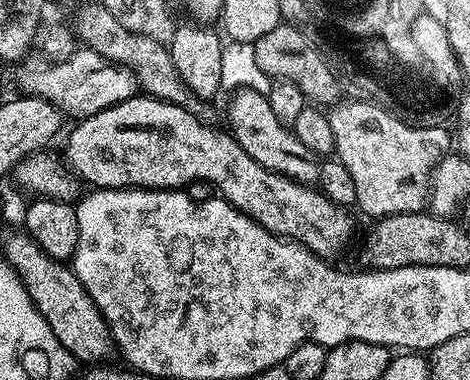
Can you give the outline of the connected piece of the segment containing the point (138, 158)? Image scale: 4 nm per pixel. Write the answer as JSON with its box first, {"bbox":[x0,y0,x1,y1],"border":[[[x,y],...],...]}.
{"bbox":[64,95,353,259],"border":[[[134,95],[128,97],[126,101],[121,101],[118,105],[107,107],[103,111],[99,111],[90,117],[80,118],[76,122],[77,125],[69,133],[69,142],[65,145],[64,156],[67,158],[67,165],[70,170],[82,182],[85,181],[89,187],[99,189],[172,189],[181,191],[188,187],[192,181],[210,181],[213,184],[214,190],[224,200],[230,201],[239,212],[246,213],[255,223],[259,223],[267,231],[271,231],[277,237],[284,237],[299,242],[303,247],[307,247],[316,257],[326,259],[337,259],[341,252],[348,247],[353,241],[353,217],[348,208],[344,205],[336,205],[331,199],[327,199],[321,194],[320,188],[303,185],[300,181],[292,181],[290,177],[284,177],[282,173],[276,173],[270,169],[265,169],[259,163],[255,163],[255,159],[251,159],[251,155],[247,155],[247,151],[243,151],[243,147],[239,147],[239,143],[235,143],[235,139],[224,128],[212,129],[209,125],[204,125],[195,114],[192,113],[192,108],[183,105],[172,105],[169,101],[159,101],[155,97],[148,95]]]}

